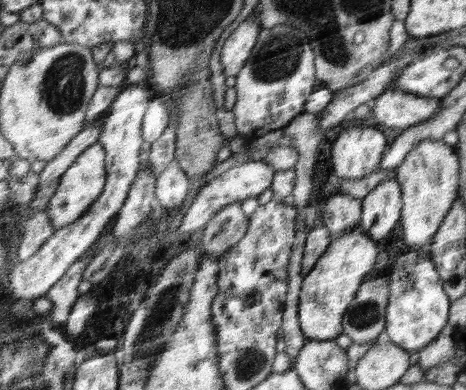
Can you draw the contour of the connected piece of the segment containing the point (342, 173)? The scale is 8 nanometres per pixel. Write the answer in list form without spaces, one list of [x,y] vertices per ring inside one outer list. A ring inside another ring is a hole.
[[[375,124],[365,129],[345,127],[331,145],[331,159],[335,174],[341,178],[361,179],[379,170],[383,154],[387,151],[387,137],[373,129]]]

